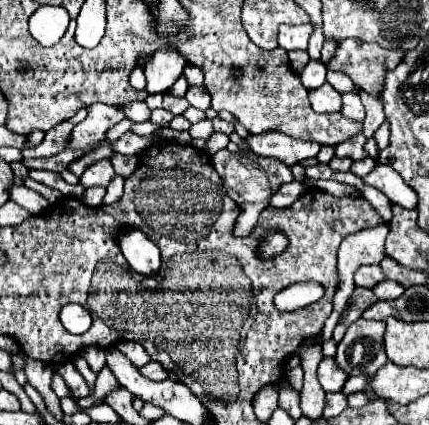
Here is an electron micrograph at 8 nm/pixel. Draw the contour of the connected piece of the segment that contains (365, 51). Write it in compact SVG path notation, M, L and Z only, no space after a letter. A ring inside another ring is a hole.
M345 39L335 53L335 59L331 59L327 67L333 71L343 71L357 87L379 97L385 71L395 69L403 55L405 51L389 51L361 39Z

